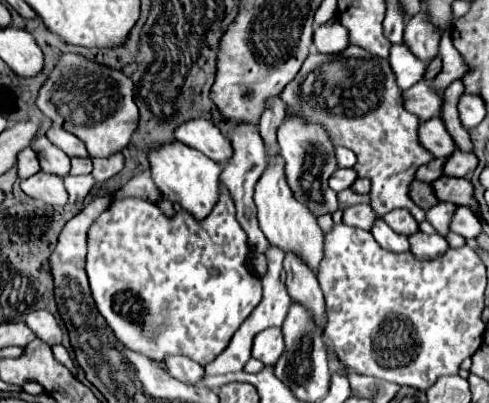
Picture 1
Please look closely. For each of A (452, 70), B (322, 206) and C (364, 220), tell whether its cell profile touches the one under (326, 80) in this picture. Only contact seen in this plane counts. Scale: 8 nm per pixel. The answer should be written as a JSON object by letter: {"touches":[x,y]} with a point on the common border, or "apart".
{"A":"apart","B":{"touches":[318,122]},"C":{"touches":[374,211]}}

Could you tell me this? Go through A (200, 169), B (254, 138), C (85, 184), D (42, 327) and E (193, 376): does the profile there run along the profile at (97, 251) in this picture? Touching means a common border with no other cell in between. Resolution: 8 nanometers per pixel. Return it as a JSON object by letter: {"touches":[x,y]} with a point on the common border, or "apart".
{"A":{"touches":[208,213]},"B":{"touches":[235,215]},"C":"apart","D":"apart","E":{"touches":[186,356]}}

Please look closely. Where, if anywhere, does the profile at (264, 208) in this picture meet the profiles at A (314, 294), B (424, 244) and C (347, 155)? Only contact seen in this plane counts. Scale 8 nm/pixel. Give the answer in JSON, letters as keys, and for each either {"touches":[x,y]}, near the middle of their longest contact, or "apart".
{"A":{"touches":[302,260]},"B":"apart","C":"apart"}

